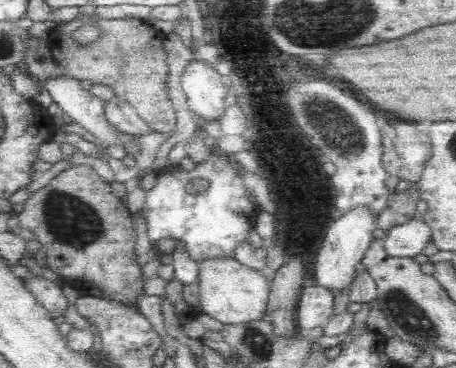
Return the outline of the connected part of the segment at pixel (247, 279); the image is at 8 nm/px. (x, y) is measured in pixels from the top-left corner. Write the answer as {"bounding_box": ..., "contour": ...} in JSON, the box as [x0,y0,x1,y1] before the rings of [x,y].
{"bounding_box":[198,256,271,325],"contour":[[[233,256],[200,260],[198,266],[199,306],[208,316],[224,325],[260,320],[266,314],[271,283],[261,271],[248,269]]]}

